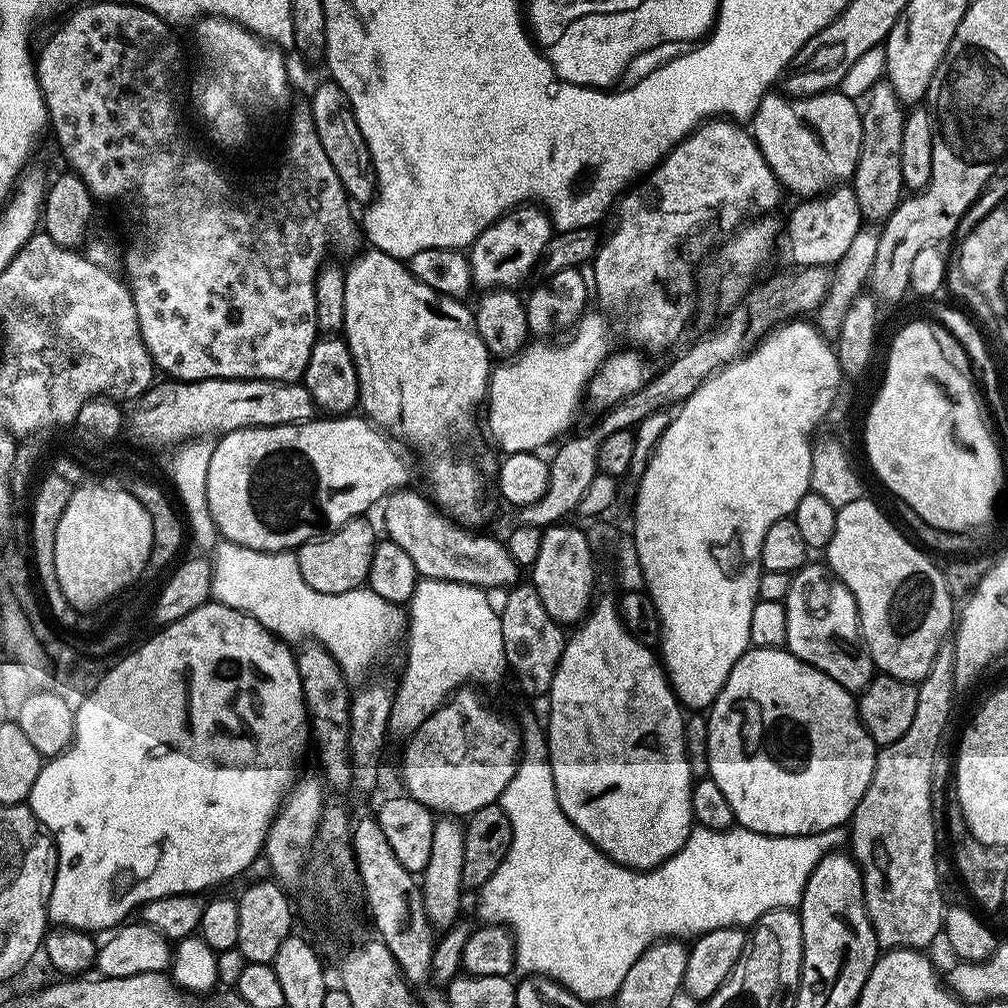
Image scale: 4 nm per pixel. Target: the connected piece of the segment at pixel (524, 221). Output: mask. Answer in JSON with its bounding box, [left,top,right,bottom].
[467,206,554,289]

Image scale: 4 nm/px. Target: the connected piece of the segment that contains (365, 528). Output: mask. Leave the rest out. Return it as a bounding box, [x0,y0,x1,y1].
[294,518,378,594]

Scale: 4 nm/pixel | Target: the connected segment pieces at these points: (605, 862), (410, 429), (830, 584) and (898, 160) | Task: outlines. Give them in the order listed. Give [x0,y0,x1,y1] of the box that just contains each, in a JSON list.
[[476,716,850,1002],[342,247,498,526],[782,562,874,694],[850,78,906,222]]

